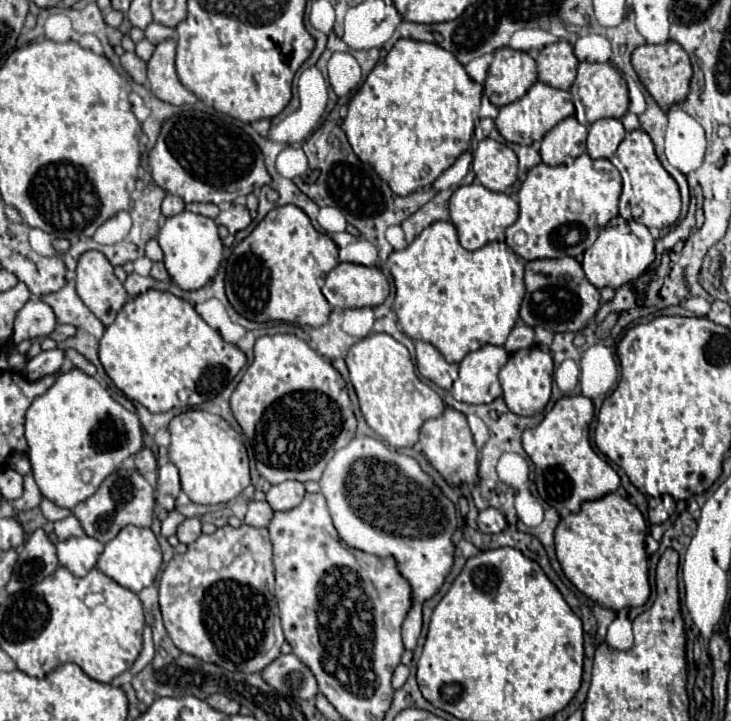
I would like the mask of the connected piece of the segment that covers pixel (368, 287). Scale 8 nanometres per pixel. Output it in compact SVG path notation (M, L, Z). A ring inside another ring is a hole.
M339 263L325 279L323 295L334 309L377 307L389 297L389 281L379 267Z

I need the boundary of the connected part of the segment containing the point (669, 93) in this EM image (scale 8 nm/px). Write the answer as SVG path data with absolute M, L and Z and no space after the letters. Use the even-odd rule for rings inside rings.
M669 41L665 45L641 45L633 51L631 59L633 59L633 67L635 67L641 83L645 85L649 95L657 101L657 105L663 111L669 111L671 105L683 103L687 99L693 69L691 69L689 55L685 53L685 49L679 43Z

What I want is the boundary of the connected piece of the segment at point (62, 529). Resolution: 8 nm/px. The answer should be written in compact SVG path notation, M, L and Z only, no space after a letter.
M69 515L69 517L61 519L61 521L55 521L55 535L57 535L59 541L65 541L69 537L81 537L85 533L83 533L83 527L79 525L77 517Z

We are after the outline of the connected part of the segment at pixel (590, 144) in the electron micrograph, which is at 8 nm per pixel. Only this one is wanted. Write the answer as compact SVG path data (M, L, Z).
M599 119L587 135L587 153L591 159L611 159L623 141L625 129L619 119Z

